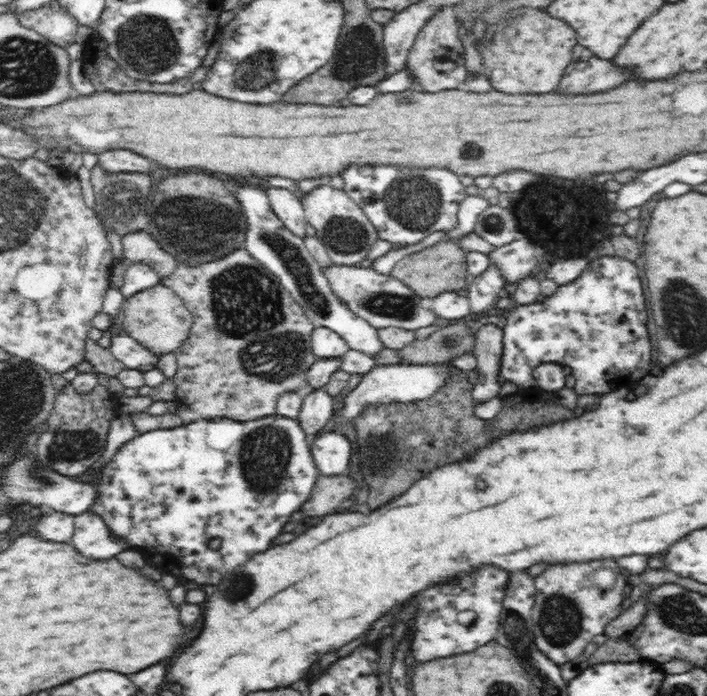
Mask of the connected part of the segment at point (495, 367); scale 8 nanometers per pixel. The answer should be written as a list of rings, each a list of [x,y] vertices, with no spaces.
[[[486,323],[475,330],[476,344],[473,355],[478,361],[477,383],[473,385],[472,397],[476,403],[486,402],[500,392],[501,354],[503,348],[503,329]]]

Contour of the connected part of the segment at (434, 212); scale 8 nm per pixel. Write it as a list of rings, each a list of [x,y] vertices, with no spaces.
[[[350,166],[342,172],[343,189],[364,211],[380,239],[406,246],[424,240],[434,232],[450,232],[458,224],[460,203],[467,197],[458,175],[438,168],[394,168],[394,166]]]

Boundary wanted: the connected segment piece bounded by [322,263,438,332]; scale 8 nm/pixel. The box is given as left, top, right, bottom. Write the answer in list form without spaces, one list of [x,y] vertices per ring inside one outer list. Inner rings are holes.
[[[329,263],[322,264],[322,271],[328,279],[328,286],[332,287],[334,296],[346,303],[356,316],[366,320],[377,330],[395,327],[414,332],[438,322],[435,312],[431,308],[422,306],[422,297],[416,295],[410,287],[391,274],[378,273],[372,267]]]

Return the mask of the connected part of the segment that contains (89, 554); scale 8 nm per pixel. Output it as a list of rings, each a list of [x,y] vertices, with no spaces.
[[[90,510],[74,517],[74,536],[72,536],[72,544],[74,548],[86,556],[86,558],[94,558],[94,560],[108,560],[124,550],[128,550],[115,534],[110,534],[111,530],[104,522],[103,518],[97,516],[95,512]]]

